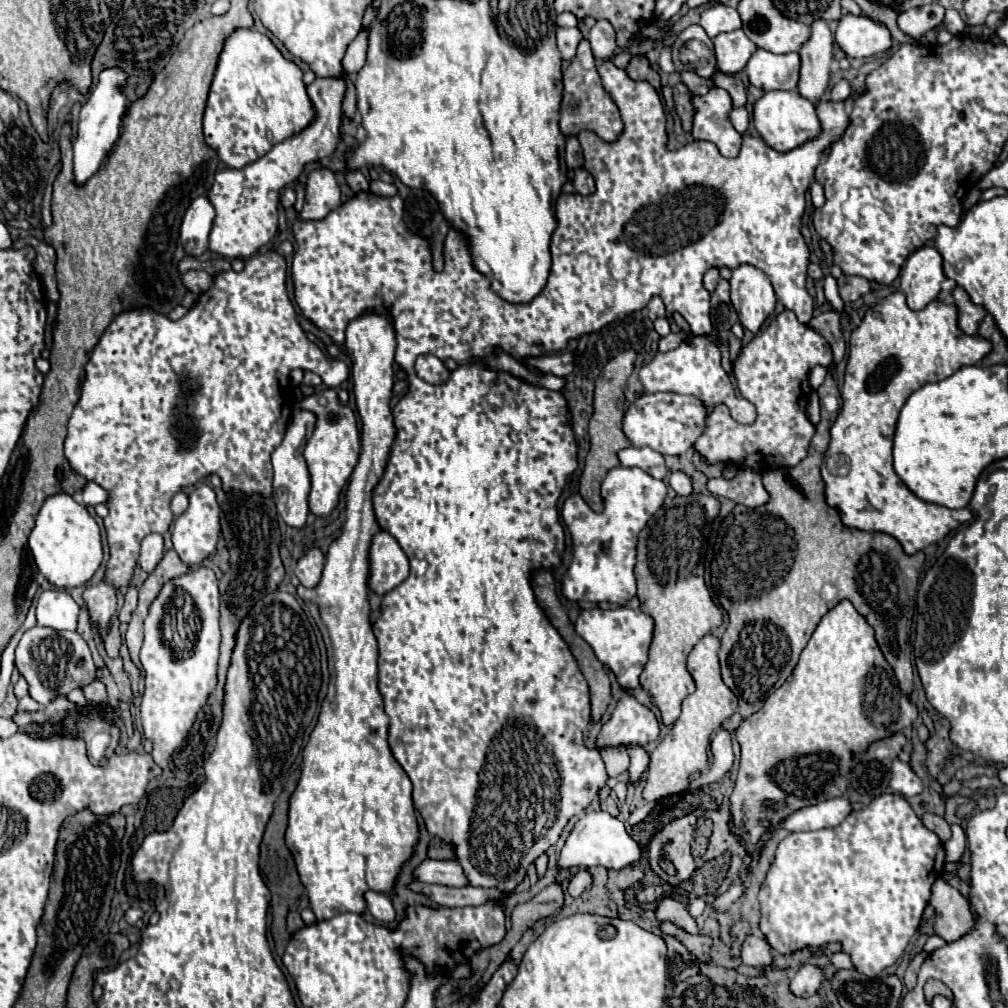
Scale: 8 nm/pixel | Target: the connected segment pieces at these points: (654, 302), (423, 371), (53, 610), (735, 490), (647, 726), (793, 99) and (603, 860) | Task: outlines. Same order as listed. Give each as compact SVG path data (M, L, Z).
M653 296L653 298L649 300L647 310L649 310L649 318L651 318L651 320L665 316L665 304L663 304L663 300L661 300L659 296Z
M431 354L419 356L415 362L415 370L417 370L417 376L429 384L443 384L445 380L449 380L449 374L451 374L445 362Z
M47 590L37 600L37 624L53 630L77 630L81 608L65 590Z
M749 468L739 470L735 474L735 478L731 478L731 480L725 480L725 478L709 480L707 490L717 498L729 498L729 500L749 506L749 508L757 508L769 500L769 494L765 492L765 488L761 484L759 472L749 470Z
M631 696L617 702L611 720L601 728L597 746L629 746L653 742L659 734L659 720L649 708L643 708Z
M797 90L765 92L755 104L753 118L755 118L755 128L759 136L765 140L765 144L769 144L777 152L789 152L821 134L821 122L817 118L815 106L809 100L801 98Z
M591 812L575 824L571 836L567 838L567 842L559 854L559 864L561 866L579 866L579 868L603 866L607 870L623 870L623 868L639 862L639 858L641 858L641 848L627 834L621 820L613 818L607 812Z

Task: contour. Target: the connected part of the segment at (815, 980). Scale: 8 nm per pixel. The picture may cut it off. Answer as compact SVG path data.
M803 964L795 978L791 980L791 992L797 996L811 996L817 992L821 982L825 980L825 970L815 964Z

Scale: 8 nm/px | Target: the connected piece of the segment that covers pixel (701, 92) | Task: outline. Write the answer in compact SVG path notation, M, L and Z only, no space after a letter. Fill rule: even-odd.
M683 72L681 80L685 82L685 86L691 90L693 96L705 96L705 92L709 92L715 84L709 78L701 78L695 72Z

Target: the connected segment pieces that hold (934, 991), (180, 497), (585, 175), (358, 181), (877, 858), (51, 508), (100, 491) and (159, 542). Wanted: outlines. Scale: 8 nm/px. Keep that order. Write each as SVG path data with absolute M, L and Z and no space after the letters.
M930 980L925 985L925 995L946 995L947 998L952 998L952 992L946 985L939 980Z
M177 492L171 500L171 510L175 516L181 516L181 512L185 512L185 508L189 506L189 496L185 492Z
M577 168L575 170L575 176L573 176L573 186L579 194L591 194L595 190L595 182L593 182L593 176L585 170L585 168Z
M349 172L349 174L345 174L345 178L347 178L347 184L353 192L361 192L361 190L367 192L369 190L369 182L361 172Z
M881 794L869 806L865 806L863 810L851 812L845 818L845 822L835 826L835 828L823 828L823 830L799 833L778 829L775 837L778 841L778 847L774 855L774 861L767 872L767 878L765 878L763 886L761 886L761 892L759 892L761 932L765 934L769 944L779 954L793 954L793 952L797 952L797 950L801 950L805 946L823 946L823 944L829 944L829 942L841 942L843 944L843 952L851 954L855 970L859 970L861 974L865 974L869 978L877 976L883 968L895 964L895 960L905 952L909 940L915 936L915 932L919 928L919 922L921 922L923 908L927 906L929 896L931 896L932 884L941 876L943 864L945 864L945 850L943 850L941 840L923 826L921 818L913 812L913 808L907 804L907 800L901 794Z
M55 494L45 500L29 536L29 548L39 572L53 586L65 590L85 586L103 562L101 528L87 512L87 508L77 504L69 494Z
M89 482L85 488L83 488L83 502L87 506L97 506L101 502L105 502L109 498L109 492L105 488L101 488L99 484L95 482Z
M149 534L141 542L141 556L139 556L139 566L145 572L153 572L153 568L161 562L163 558L163 536L161 534Z

